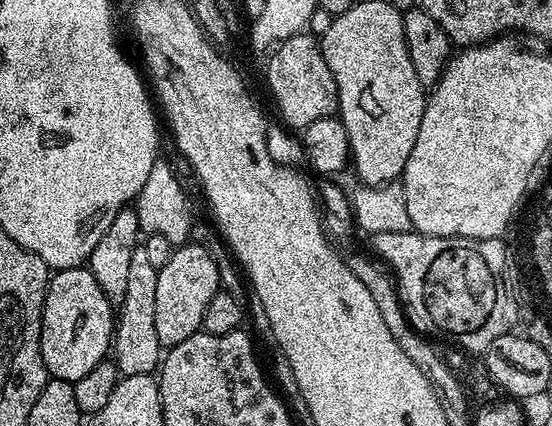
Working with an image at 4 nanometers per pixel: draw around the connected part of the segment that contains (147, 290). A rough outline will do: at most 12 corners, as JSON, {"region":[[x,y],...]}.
{"region":[[137,246],[114,320],[121,377],[155,373],[157,271]]}

